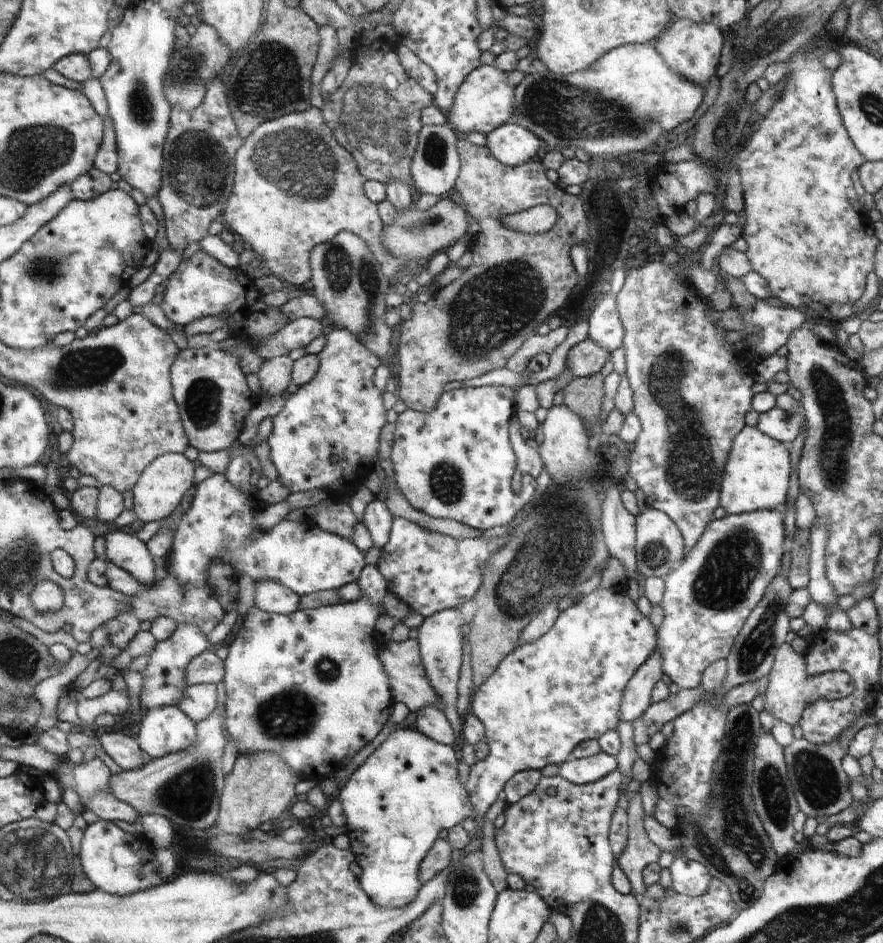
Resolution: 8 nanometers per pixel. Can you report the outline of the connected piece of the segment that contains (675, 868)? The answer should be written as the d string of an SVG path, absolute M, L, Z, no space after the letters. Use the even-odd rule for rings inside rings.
M675 856L668 869L672 878L672 888L678 894L686 896L697 897L706 894L713 879L702 864L686 856Z

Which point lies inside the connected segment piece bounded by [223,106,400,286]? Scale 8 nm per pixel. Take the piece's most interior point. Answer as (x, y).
(300, 164)

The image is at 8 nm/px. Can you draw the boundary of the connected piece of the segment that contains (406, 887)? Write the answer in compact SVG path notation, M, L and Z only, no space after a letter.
M398 728L394 729L392 734L390 734L390 736L388 736L388 738L386 738L368 758L366 758L364 764L354 770L348 778L348 782L344 784L344 788L340 790L340 794L338 794L337 798L340 800L340 806L342 806L344 816L346 816L345 834L354 846L353 853L355 861L362 869L359 878L360 883L364 888L365 893L373 899L373 902L377 903L378 906L382 906L382 908L405 909L406 906L412 904L412 902L416 900L418 893L421 892L422 883L420 882L420 878L418 878L420 863L422 862L422 858L426 856L428 850L432 848L436 838L438 838L438 832L440 832L442 828L454 829L457 825L461 825L466 818L472 818L472 820L474 820L474 814L478 814L478 812L474 810L474 806L469 804L469 792L466 791L466 788L460 786L456 768L458 768L458 760L456 760L456 754L454 754L454 750L450 748L450 745L443 745L442 743L436 742L434 739L428 738L425 734L420 734L416 729L400 730L400 728Z

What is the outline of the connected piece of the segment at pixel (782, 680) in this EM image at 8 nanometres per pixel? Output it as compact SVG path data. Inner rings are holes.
M784 643L776 652L772 670L767 674L768 683L765 685L764 708L770 712L770 716L774 716L774 720L786 722L792 727L794 724L798 724L806 706L812 704L814 700L818 700L818 698L840 700L854 692L854 684L846 672L824 673L820 677L814 678L814 676L806 674L806 663L804 656L794 652L790 643Z

